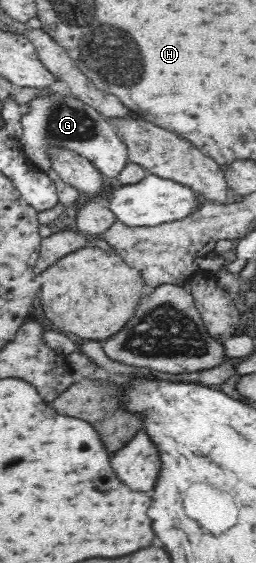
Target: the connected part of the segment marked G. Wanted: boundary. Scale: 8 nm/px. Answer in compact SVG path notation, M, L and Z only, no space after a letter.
M56 92L35 97L27 105L30 110L22 114L20 143L28 161L32 161L41 171L51 169L51 161L47 156L50 148L76 151L88 159L102 176L114 180L127 165L127 147L103 111L77 99L73 94L60 95Z

